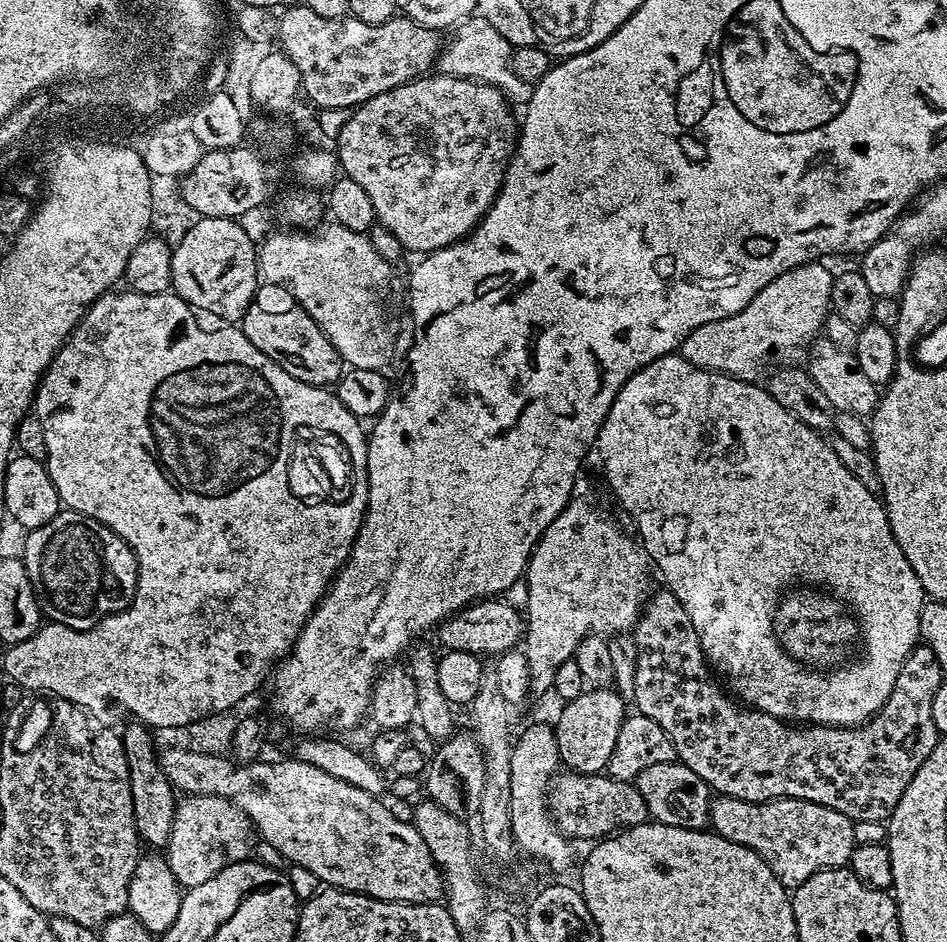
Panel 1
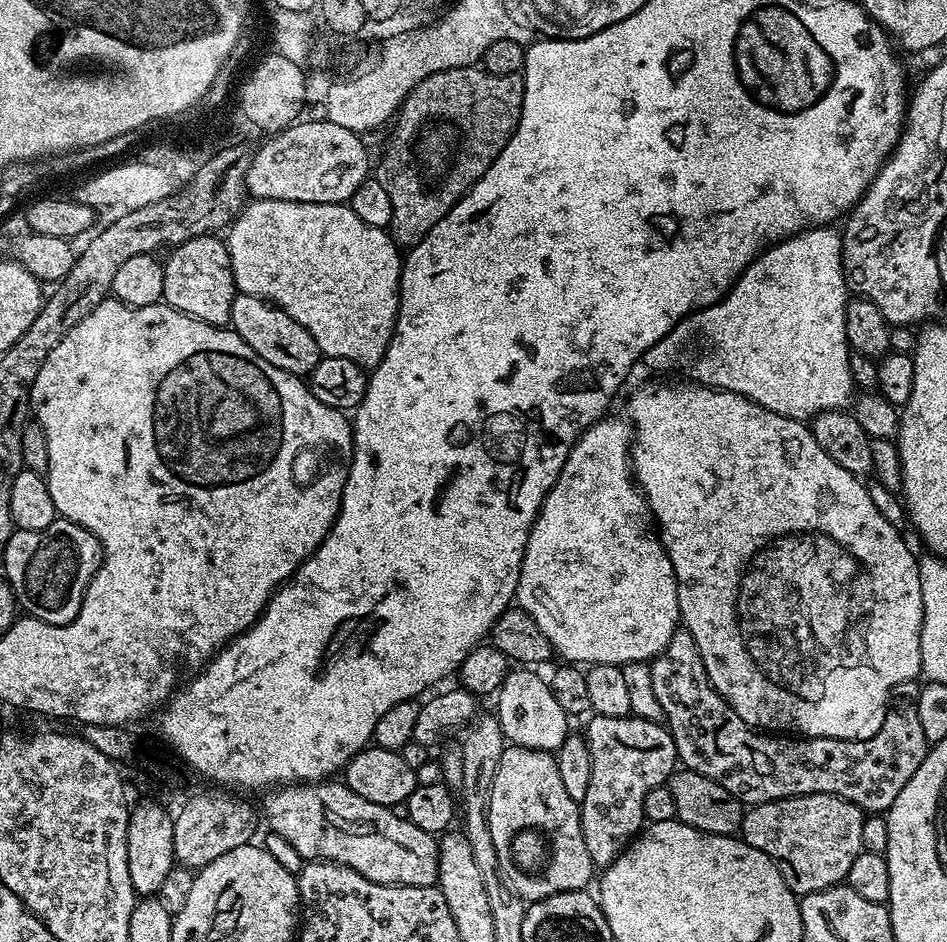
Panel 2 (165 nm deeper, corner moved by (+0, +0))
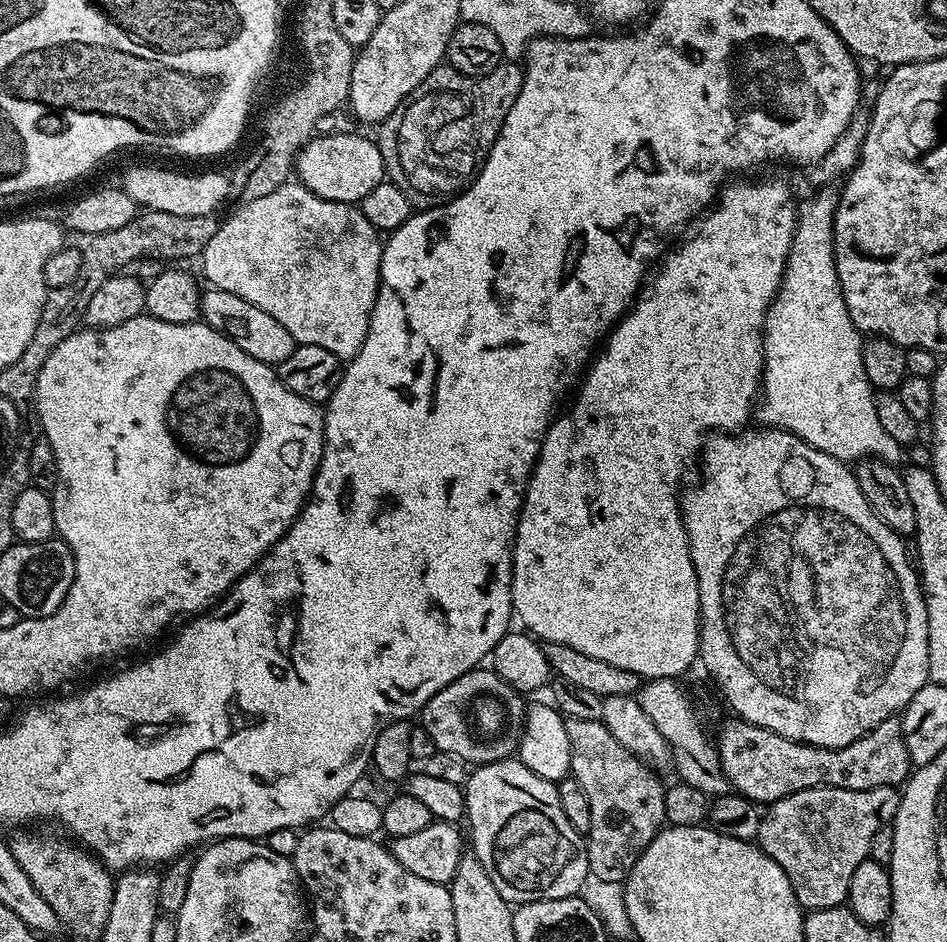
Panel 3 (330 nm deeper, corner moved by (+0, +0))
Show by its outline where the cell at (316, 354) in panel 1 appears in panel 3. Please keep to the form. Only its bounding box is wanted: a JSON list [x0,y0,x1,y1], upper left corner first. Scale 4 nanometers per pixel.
[200,287,298,366]

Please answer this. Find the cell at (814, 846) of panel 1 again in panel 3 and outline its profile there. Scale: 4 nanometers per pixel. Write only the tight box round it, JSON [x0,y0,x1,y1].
[760,787,900,908]

